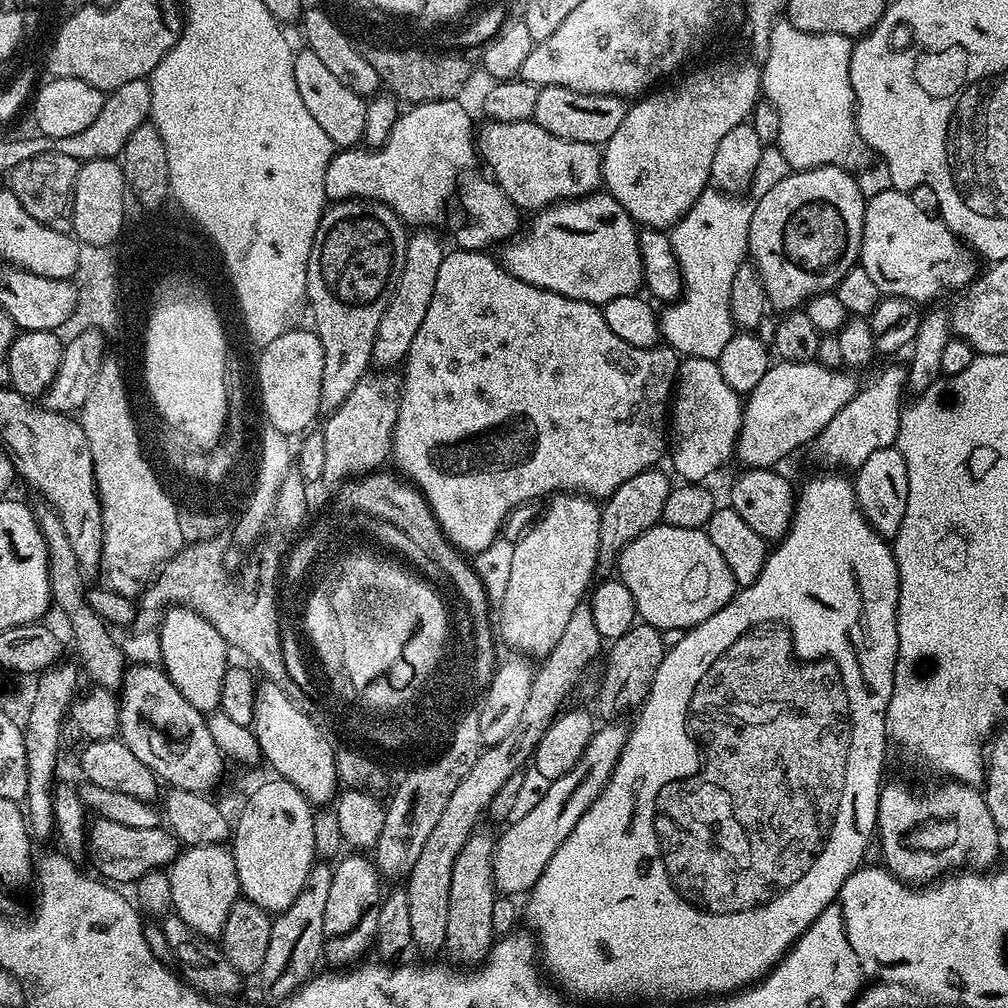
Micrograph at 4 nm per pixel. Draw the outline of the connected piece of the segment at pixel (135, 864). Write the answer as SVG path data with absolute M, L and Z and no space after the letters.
M101 817L95 819L89 827L87 847L89 859L92 858L97 868L95 871L114 884L134 884L143 874L169 867L180 852L179 841L165 827L135 829Z

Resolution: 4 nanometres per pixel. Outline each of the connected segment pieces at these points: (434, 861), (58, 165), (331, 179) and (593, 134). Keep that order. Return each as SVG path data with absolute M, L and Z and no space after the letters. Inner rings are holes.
M581 602L574 606L574 614L570 618L563 633L554 642L554 650L539 661L538 667L532 674L530 695L526 698L526 706L522 710L522 722L514 726L508 737L502 742L491 745L481 751L478 762L470 766L470 774L458 782L454 794L450 794L450 802L438 817L434 830L422 845L422 854L418 854L418 862L414 862L411 872L406 877L408 893L408 917L410 918L410 934L412 948L425 952L425 957L432 958L436 951L444 948L446 938L446 922L449 917L449 899L451 874L459 851L472 836L480 815L488 812L491 799L512 774L518 774L529 767L535 757L538 742L542 742L542 734L560 715L568 695L576 688L576 683L584 676L584 671L596 660L600 652L602 638L598 634L598 626L594 624L594 614L591 603ZM476 824L476 825L475 825ZM408 883L408 884L407 884Z
M42 153L27 158L10 172L10 187L14 198L18 198L18 202L22 202L22 210L26 210L30 218L38 218L42 226L71 233L74 222L74 182L78 178L80 166L81 162L64 153Z
M455 98L411 105L409 112L401 111L381 148L357 146L337 151L326 166L325 197L332 202L377 200L390 206L405 225L436 226L443 216L445 219L460 177L478 160L472 120L459 102Z
M549 84L540 88L538 102L534 102L532 119L538 126L550 130L550 134L558 138L603 146L613 137L614 130L621 125L625 111L625 101L619 96L575 92L569 88Z

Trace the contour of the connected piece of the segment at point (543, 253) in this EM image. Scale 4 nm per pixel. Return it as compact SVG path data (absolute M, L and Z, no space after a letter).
M597 190L589 196L579 196L577 200L562 200L550 208L539 209L533 216L536 217L532 225L523 229L519 239L513 238L503 245L502 263L514 278L557 292L566 298L601 306L614 298L634 296L641 291L644 271L638 246L638 224L609 191Z

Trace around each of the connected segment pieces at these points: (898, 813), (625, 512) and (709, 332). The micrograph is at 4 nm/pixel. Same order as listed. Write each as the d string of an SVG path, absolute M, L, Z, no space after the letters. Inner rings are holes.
M951 778L941 779L941 784L932 784L925 792L915 792L912 788L903 788L898 781L892 780L883 785L878 798L878 844L884 855L883 867L893 876L913 886L923 886L953 870L988 870L1000 856L1000 838L1002 831L990 816L990 809L979 787L961 784ZM916 820L932 820L929 824L920 824Z
M659 467L642 470L642 474L634 474L634 478L622 482L614 494L610 494L603 501L600 509L600 529L598 542L600 543L601 565L617 559L634 538L638 538L646 530L656 527L662 521L662 506L666 506L666 498L674 487L673 481L668 481L669 473L660 472ZM668 475L668 476L667 476Z
M709 186L679 221L670 228L672 249L680 263L680 273L684 279L684 290L679 300L669 303L665 312L659 313L660 335L663 343L672 348L681 357L706 358L717 360L730 342L734 331L730 314L730 282L734 282L734 273L748 256L748 235L753 201L731 192L722 192Z

